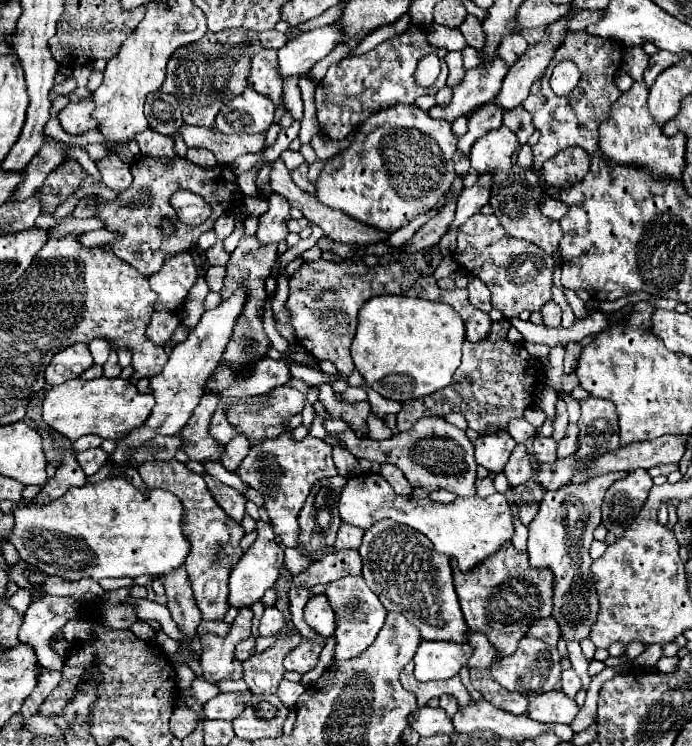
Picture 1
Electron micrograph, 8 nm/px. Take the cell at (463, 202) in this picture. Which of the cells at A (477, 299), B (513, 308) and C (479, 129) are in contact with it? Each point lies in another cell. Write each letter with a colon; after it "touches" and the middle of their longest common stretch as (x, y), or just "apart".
A: apart
B: touches (467, 220)
C: apart

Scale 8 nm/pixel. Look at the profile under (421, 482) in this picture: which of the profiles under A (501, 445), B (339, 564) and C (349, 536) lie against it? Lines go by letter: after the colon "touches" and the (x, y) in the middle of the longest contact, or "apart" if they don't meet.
A: touches (474, 454)
B: apart
C: apart

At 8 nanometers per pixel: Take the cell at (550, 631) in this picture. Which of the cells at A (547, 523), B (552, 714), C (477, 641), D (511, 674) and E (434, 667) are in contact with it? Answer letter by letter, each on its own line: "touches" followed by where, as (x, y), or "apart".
A: touches (557, 623)
B: apart
C: apart
D: touches (541, 640)
E: apart

